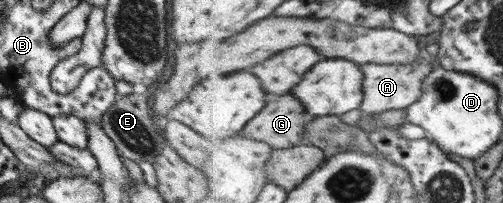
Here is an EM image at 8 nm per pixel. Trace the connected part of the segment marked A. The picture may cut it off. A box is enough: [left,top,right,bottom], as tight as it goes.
[360,52,432,114]

